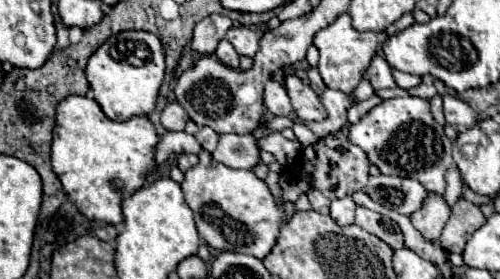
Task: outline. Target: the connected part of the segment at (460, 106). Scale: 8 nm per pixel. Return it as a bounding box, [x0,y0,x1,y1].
[443,95,477,133]

